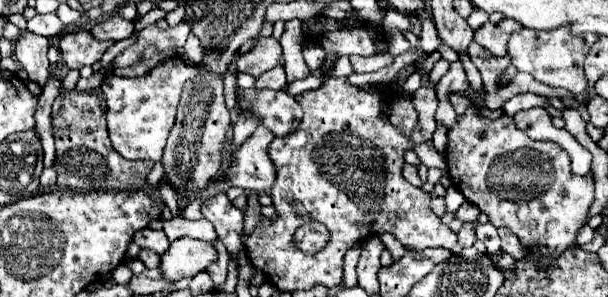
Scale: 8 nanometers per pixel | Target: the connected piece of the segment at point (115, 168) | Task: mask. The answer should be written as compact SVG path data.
M70 90L64 94L62 106L52 114L52 132L56 138L54 168L60 172L58 184L70 190L138 190L146 184L154 162L124 160L108 140L108 128L100 98L88 92Z

